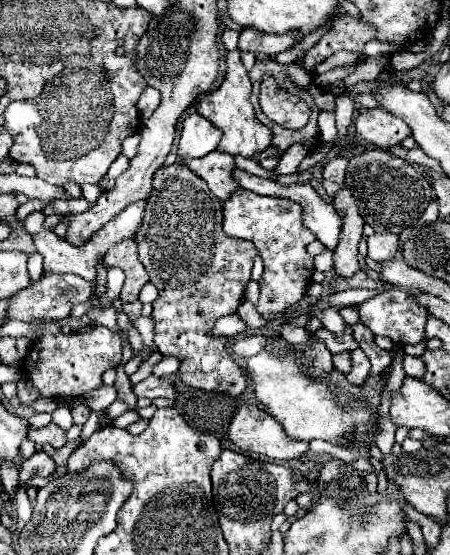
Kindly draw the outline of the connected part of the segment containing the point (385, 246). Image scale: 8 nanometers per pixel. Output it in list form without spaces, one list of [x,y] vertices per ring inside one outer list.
[[[391,232],[385,234],[373,234],[367,238],[369,244],[369,258],[375,262],[391,260],[397,254],[397,236]]]

